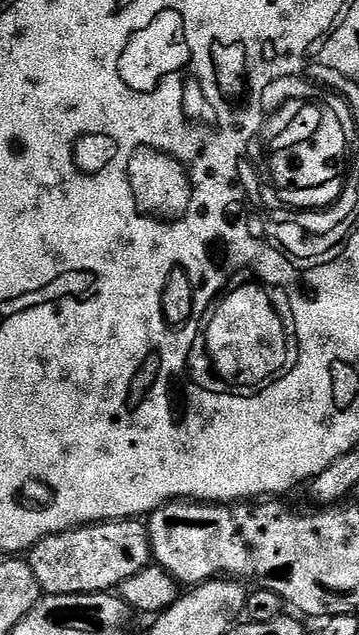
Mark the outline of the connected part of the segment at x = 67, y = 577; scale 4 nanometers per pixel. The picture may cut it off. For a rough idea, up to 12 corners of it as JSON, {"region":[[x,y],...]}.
{"region":[[138,519],[91,523],[28,552],[46,595],[97,595],[151,566]]}

